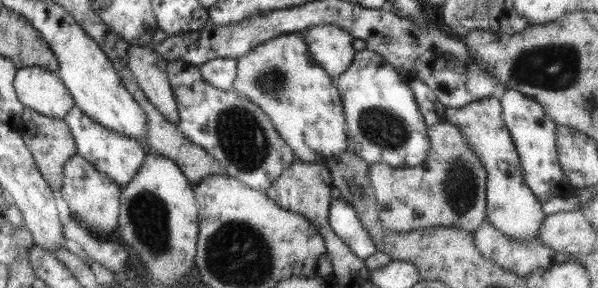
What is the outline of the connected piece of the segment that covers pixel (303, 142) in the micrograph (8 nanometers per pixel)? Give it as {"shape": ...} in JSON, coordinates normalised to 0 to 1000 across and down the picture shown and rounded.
{"shape":[[[503,115],[470,118],[423,163],[396,205],[391,323],[413,340],[445,389],[470,479],[483,503],[497,556],[543,566],[562,535],[582,521],[575,368],[570,333],[542,236],[520,205]]]}

